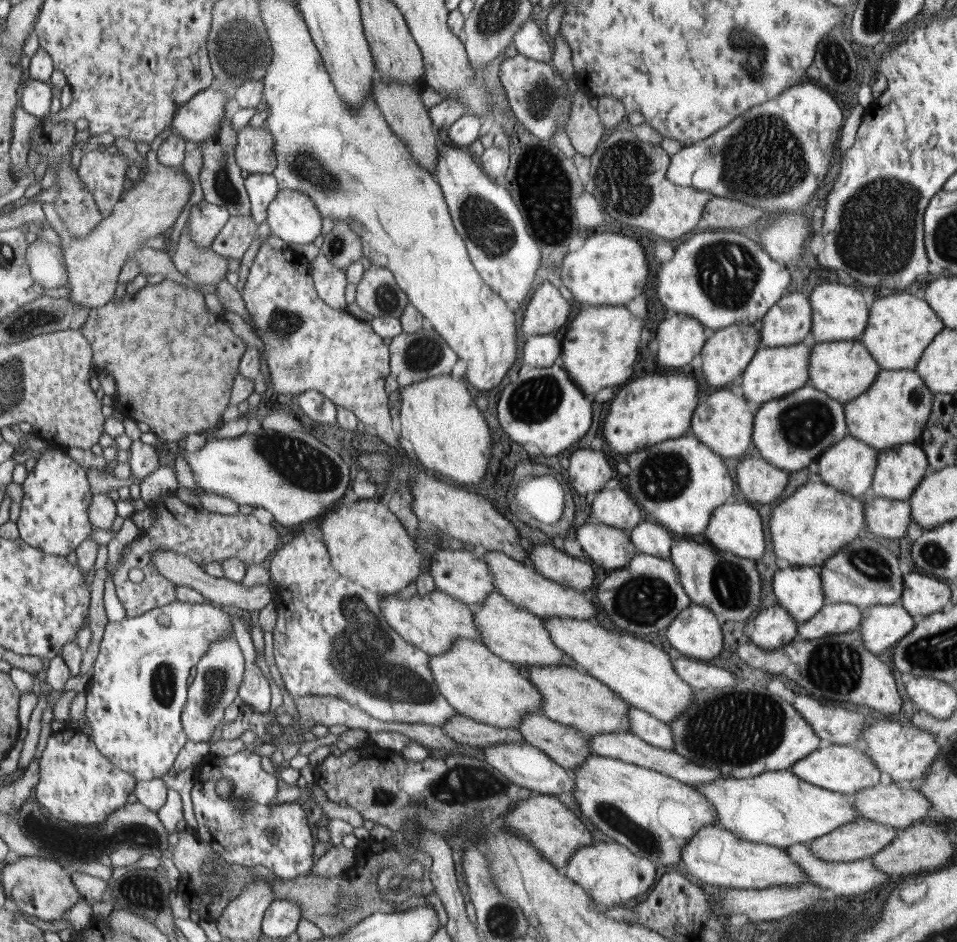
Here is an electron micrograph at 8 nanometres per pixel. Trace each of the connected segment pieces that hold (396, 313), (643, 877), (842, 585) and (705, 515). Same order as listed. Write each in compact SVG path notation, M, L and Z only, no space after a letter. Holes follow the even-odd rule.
M370 267L357 285L356 302L373 317L400 318L410 301L391 270Z
M606 839L577 848L567 862L565 874L580 885L592 899L601 900L606 906L628 906L654 884L654 863L646 857L636 855L626 845Z
M875 537L852 540L818 569L826 602L845 602L861 609L876 604L900 603L903 575L898 568L898 558L874 540Z
M694 435L668 440L642 452L628 456L630 474L626 478L628 492L636 497L651 520L660 522L668 531L678 534L700 534L711 521L716 509L723 506L734 492L734 480L728 474L719 453L700 442ZM640 468L640 476L636 476Z

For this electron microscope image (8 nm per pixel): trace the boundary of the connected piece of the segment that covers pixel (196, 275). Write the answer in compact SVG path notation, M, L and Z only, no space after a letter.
M184 227L174 250L173 263L177 271L192 282L215 285L229 270L227 259L209 247L197 245Z

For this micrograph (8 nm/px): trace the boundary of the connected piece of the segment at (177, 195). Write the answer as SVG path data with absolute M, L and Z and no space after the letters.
M150 149L147 153L147 161L144 163L146 168L145 176L140 177L128 193L125 199L121 198L114 206L110 216L102 219L86 236L74 236L67 226L61 221L61 216L54 210L50 204L44 204L44 212L48 216L48 226L54 228L60 236L61 250L64 255L65 267L67 270L67 284L70 288L69 296L71 302L78 304L80 307L101 308L110 303L116 292L116 286L119 282L118 277L123 264L129 261L131 256L143 248L142 244L149 238L168 232L168 228L174 226L174 222L178 220L180 212L184 210L184 206L188 204L192 187L190 186L190 176L184 172L183 168L166 167L159 164L157 151Z

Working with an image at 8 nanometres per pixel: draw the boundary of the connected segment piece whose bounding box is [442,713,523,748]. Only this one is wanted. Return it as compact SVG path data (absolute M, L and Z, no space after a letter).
M455 713L450 720L447 720L447 723L443 724L442 729L456 742L482 748L495 745L496 743L509 743L523 740L520 731L516 729L500 728L481 723L460 713Z

